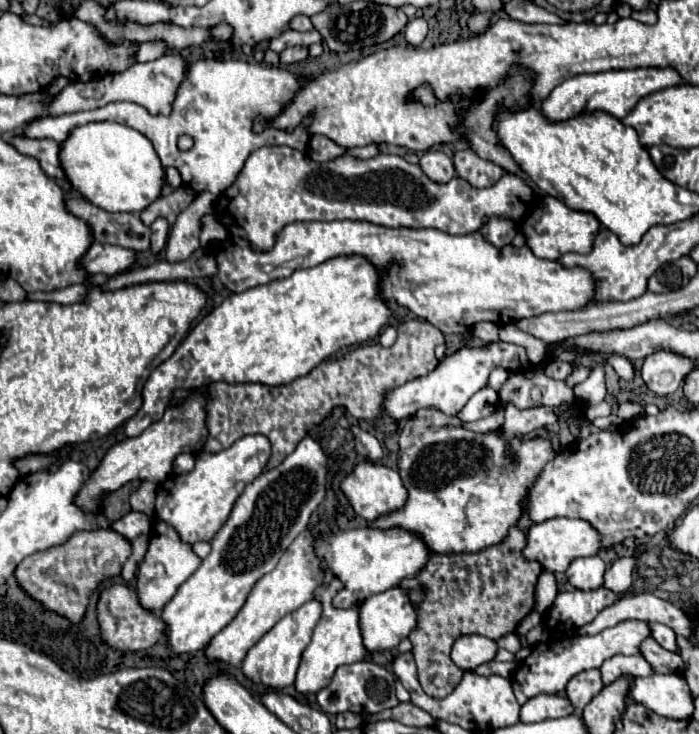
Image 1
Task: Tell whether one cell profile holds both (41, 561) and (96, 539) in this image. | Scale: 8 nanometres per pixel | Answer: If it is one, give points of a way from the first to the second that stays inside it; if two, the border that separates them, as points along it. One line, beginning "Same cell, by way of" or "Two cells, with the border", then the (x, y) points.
Same cell, by way of (89, 536)

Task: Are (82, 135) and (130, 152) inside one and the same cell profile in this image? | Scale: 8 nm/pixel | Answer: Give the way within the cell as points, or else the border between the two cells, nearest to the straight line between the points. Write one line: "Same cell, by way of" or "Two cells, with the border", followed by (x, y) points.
Same cell, by way of (116, 161)

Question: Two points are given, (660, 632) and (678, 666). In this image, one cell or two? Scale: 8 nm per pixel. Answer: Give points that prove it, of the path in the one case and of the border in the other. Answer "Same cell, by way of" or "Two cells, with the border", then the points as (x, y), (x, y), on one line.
Two cells, with the border (652, 635), (658, 641), (658, 644), (666, 648), (666, 650), (671, 650), (672, 652), (679, 652)

